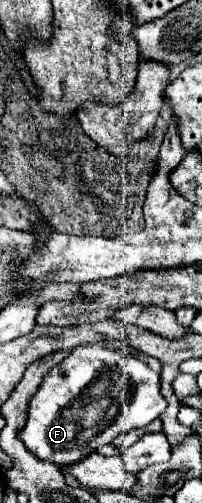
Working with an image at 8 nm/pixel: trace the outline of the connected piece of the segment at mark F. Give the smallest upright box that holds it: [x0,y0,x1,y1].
[19,342,167,466]

